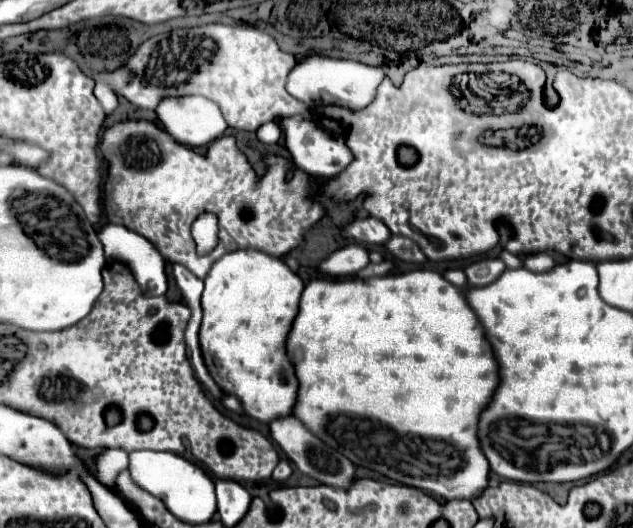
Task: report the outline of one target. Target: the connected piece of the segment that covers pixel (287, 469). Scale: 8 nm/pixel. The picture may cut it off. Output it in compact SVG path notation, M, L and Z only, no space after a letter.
M281 458L279 464L277 464L277 468L273 470L273 480L285 482L289 476L291 476L291 466L289 466L289 462L285 458Z

